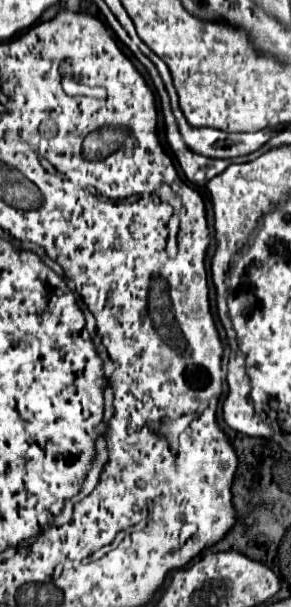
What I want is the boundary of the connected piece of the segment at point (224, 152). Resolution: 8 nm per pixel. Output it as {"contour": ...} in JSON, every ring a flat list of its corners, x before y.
{"contour":[[173,102,173,114,179,122,181,136,187,146,207,158,237,158,251,154,275,134,275,130,261,130,253,134,229,134,215,128,193,128,185,120,177,102]]}

